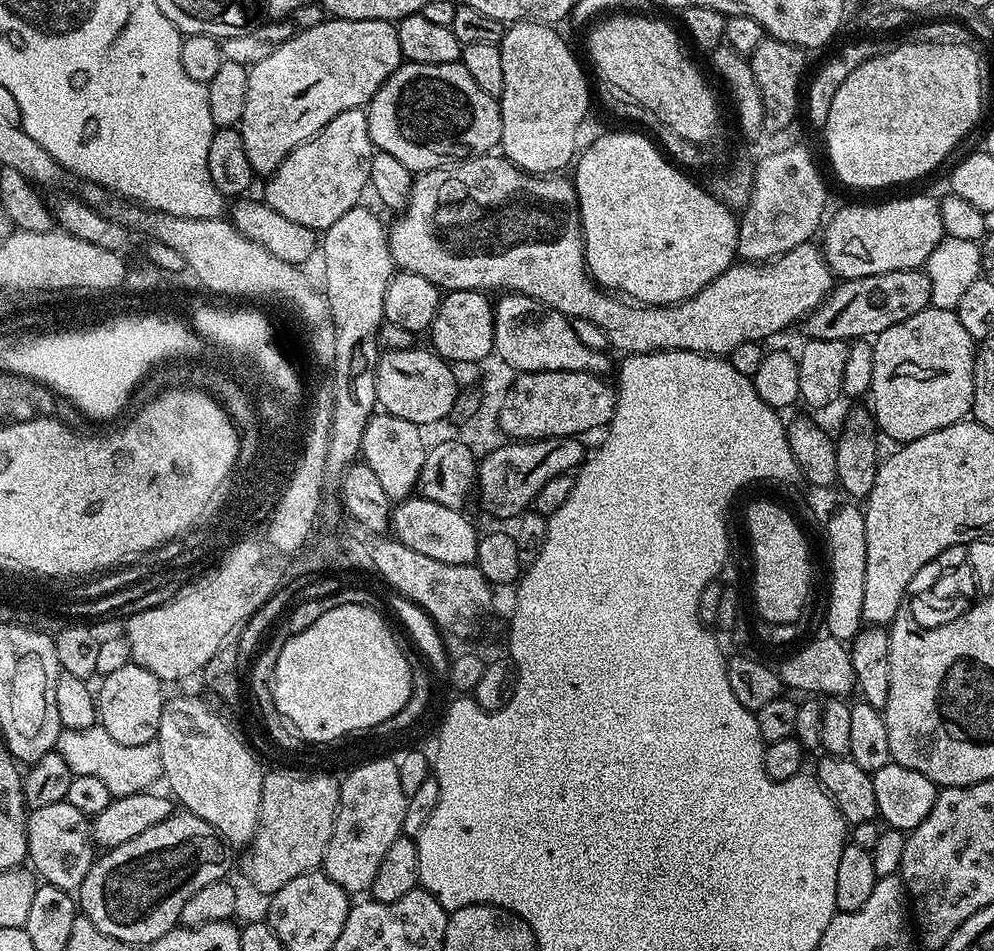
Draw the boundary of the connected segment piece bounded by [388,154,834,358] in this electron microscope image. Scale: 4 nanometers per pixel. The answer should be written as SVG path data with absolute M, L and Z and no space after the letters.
M485 154L483 156L472 156L469 160L449 163L442 168L435 168L429 172L419 173L412 181L412 192L408 195L408 203L404 205L402 214L388 228L388 245L392 255L393 265L397 269L405 272L417 272L422 274L422 278L430 278L437 288L448 292L458 290L489 290L488 288L504 288L505 293L520 292L524 296L534 298L542 302L547 308L553 308L556 312L569 318L586 318L586 322L594 322L594 326L602 326L606 334L609 345L617 348L620 354L635 354L638 352L697 352L703 356L718 356L726 358L735 350L737 346L742 346L742 342L767 341L767 336L776 336L783 328L788 328L792 323L803 321L804 317L810 315L815 308L828 297L828 293L834 287L834 277L824 260L823 251L819 247L815 248L815 243L799 244L794 246L786 254L776 257L775 260L763 262L734 262L718 278L711 280L706 287L696 296L691 296L689 300L684 300L680 304L654 304L651 306L637 306L611 291L605 290L593 280L591 273L588 272L588 265L584 263L584 235L580 232L580 211L576 201L576 186L571 179L563 180L565 177L560 174L551 176L532 176L528 172L523 172L518 166L514 166L509 160L504 159L500 154Z

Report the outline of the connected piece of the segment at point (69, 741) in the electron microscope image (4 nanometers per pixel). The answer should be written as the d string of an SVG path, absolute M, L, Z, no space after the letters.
M99 726L86 730L61 730L54 751L65 760L66 766L70 766L73 776L91 774L110 789L113 798L149 791L155 785L152 783L156 779L159 781L164 771L159 744L122 746L122 742L114 742L114 738L110 738L110 734L106 734L106 730Z

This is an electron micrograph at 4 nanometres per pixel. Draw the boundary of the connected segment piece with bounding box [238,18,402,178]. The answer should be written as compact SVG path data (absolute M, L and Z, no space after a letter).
M326 18L318 26L314 26L305 32L298 32L294 38L290 38L286 42L282 42L282 46L278 46L274 50L274 54L270 54L270 58L262 58L262 62L251 65L248 68L248 89L246 90L246 110L242 110L242 118L238 125L240 137L242 138L242 146L246 146L246 158L250 158L250 166L253 173L257 177L267 178L273 172L278 170L278 166L294 151L298 145L305 144L311 140L313 136L324 129L334 118L338 118L338 114L342 114L346 110L354 110L355 108L364 108L371 101L376 92L384 85L389 78L394 75L397 68L402 63L400 54L400 43L398 42L398 34L396 33L396 24L386 20L337 20L335 18Z

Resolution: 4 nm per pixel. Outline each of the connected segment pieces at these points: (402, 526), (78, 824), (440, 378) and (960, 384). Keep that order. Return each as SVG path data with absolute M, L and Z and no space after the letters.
M409 498L391 509L390 528L396 539L435 561L475 565L481 533L476 532L464 514L461 509L442 506L433 500Z
M67 800L62 802L50 802L50 806L33 808L28 814L28 859L27 863L34 869L37 877L43 883L53 884L62 890L75 893L80 883L86 878L86 874L92 868L94 859L94 841L90 831L89 817L82 814L82 810L70 806Z
M427 347L381 351L376 364L376 402L387 415L421 426L448 420L458 391L453 365Z
M924 308L918 314L890 326L875 337L874 378L870 411L874 424L895 442L917 440L934 430L958 424L971 413L976 393L974 337L962 326L955 311Z

